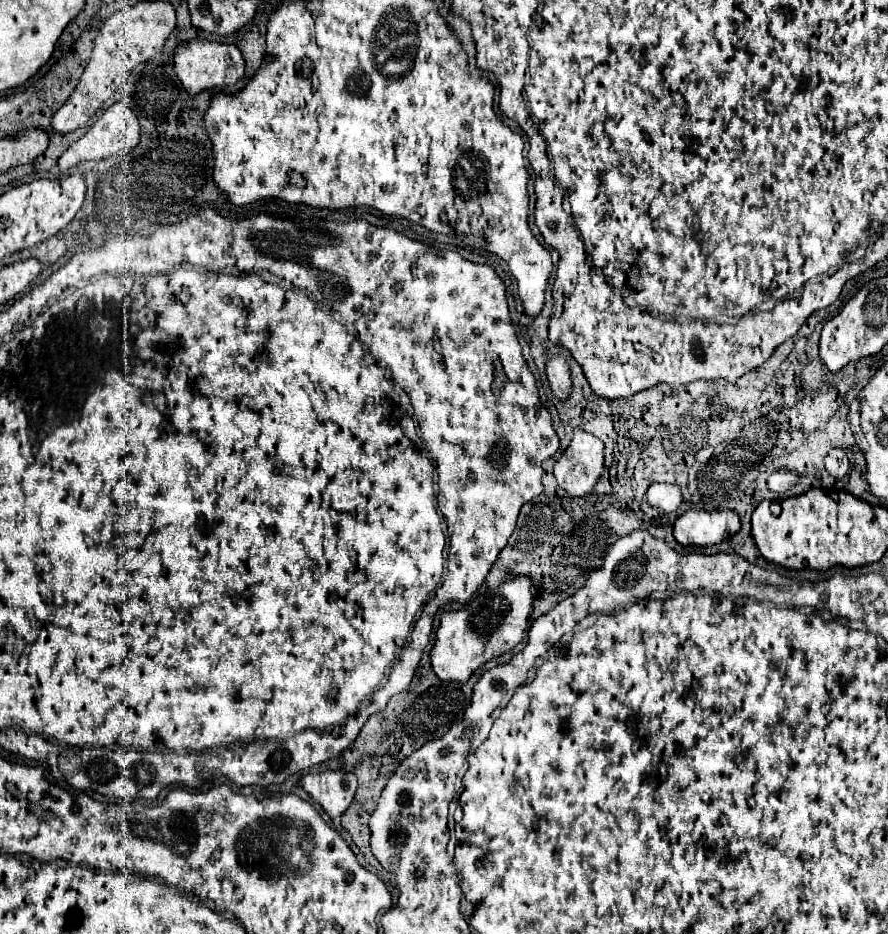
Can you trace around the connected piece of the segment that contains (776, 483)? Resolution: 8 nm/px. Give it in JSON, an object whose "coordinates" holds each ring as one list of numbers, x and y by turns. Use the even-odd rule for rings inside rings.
{"coordinates":[[779,470,779,472,771,474,769,480,767,480,769,490,773,490,773,492,785,492,785,490,791,488,795,482,797,482,795,472,789,472,789,470]]}

